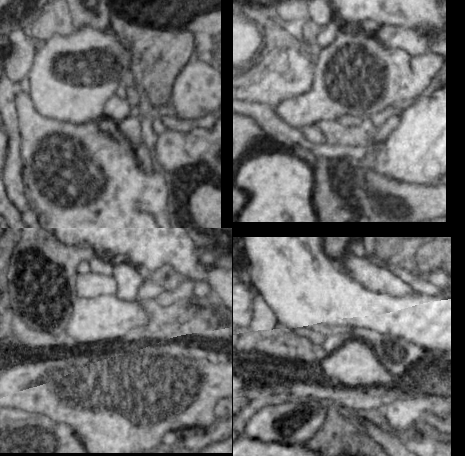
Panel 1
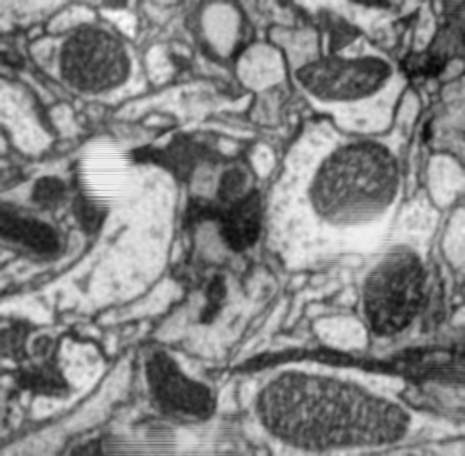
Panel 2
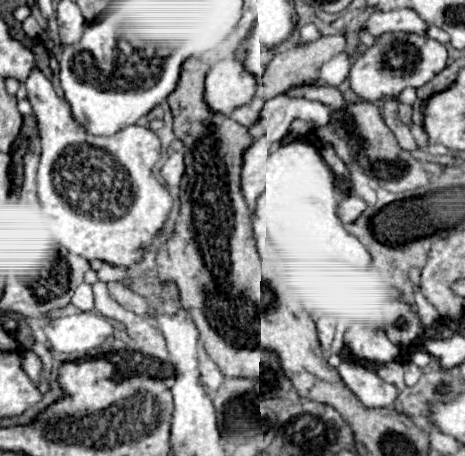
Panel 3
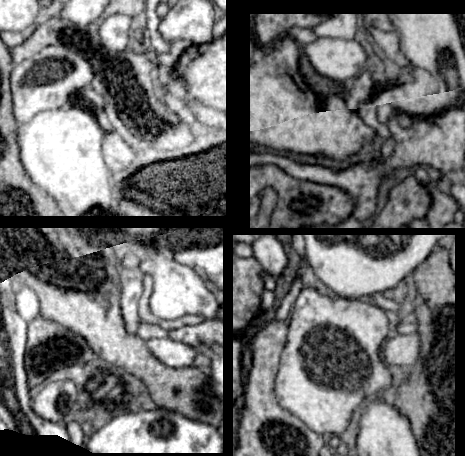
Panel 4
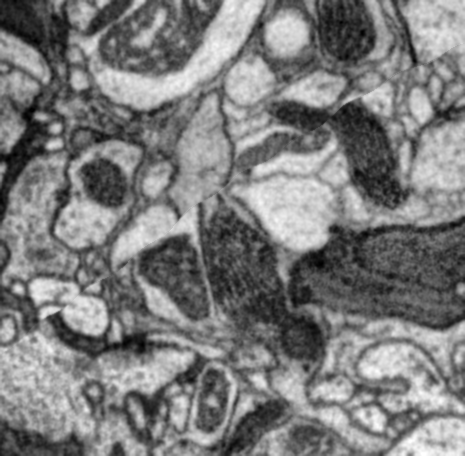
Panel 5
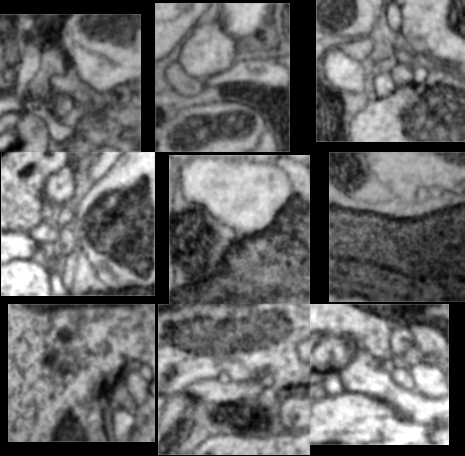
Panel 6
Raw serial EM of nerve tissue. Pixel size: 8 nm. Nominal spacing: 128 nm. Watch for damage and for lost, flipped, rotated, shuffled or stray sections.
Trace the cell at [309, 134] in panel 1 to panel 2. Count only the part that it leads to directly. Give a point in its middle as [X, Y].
[163, 122]

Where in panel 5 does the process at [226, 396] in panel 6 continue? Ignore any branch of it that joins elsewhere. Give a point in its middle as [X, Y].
[338, 391]

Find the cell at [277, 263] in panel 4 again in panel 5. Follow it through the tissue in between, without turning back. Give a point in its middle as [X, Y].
[8, 47]

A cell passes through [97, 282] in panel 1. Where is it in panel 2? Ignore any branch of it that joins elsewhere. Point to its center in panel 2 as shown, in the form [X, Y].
[347, 298]

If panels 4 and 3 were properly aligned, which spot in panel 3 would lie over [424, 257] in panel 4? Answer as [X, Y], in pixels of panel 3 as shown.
[183, 82]

